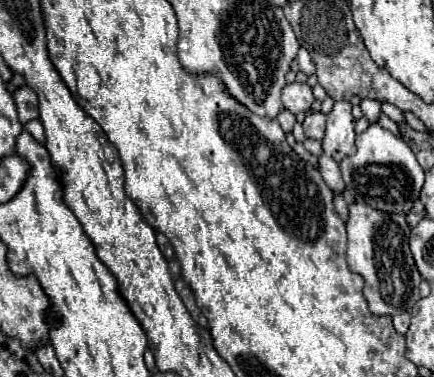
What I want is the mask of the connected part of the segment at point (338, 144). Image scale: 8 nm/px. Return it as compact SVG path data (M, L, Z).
M341 100L335 102L331 114L327 116L327 130L323 138L323 152L335 162L355 152L355 120L351 114L351 104Z

